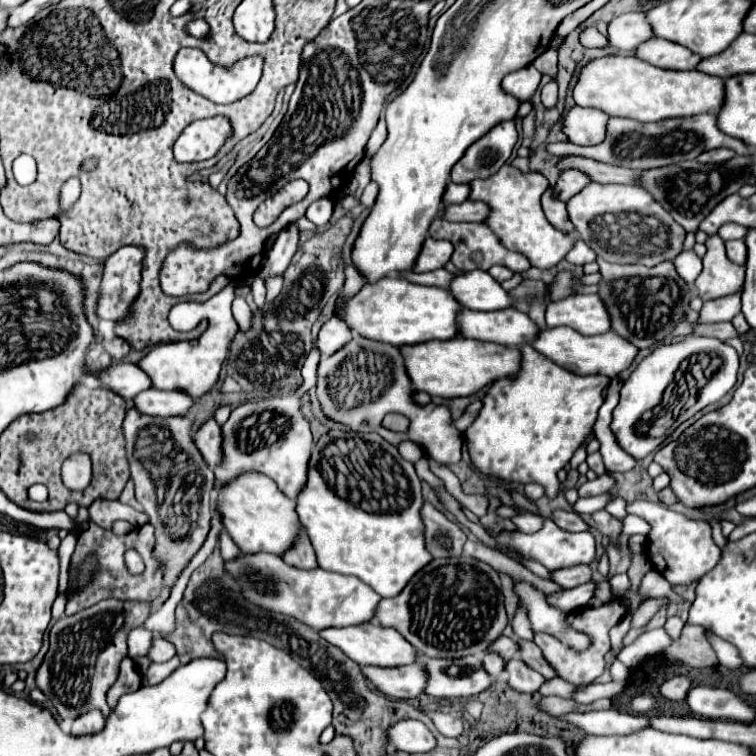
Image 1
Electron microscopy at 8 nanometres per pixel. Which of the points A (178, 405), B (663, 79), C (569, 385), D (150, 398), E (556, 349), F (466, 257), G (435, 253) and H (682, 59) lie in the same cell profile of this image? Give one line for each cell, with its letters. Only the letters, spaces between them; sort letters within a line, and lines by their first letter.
A D
B
C
E
F
G
H

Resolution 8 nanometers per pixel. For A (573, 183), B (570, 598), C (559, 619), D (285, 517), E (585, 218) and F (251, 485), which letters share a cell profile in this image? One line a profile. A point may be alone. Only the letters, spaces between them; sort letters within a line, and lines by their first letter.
A
B
C
D F
E

